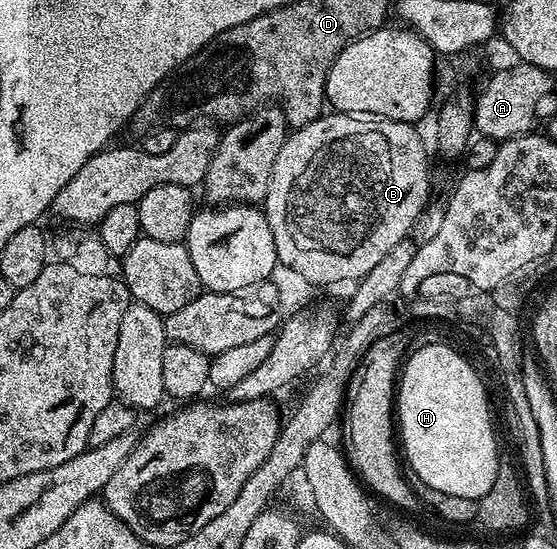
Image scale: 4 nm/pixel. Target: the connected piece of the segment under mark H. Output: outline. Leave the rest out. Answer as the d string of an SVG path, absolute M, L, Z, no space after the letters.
M452 343L446 348L425 348L425 352L413 356L413 364L409 364L409 372L405 372L405 392L401 392L401 420L405 420L405 447L409 447L409 459L413 460L413 468L429 480L431 490L479 501L494 485L497 468L493 463L485 399L487 393L476 369L468 359L461 360Z

